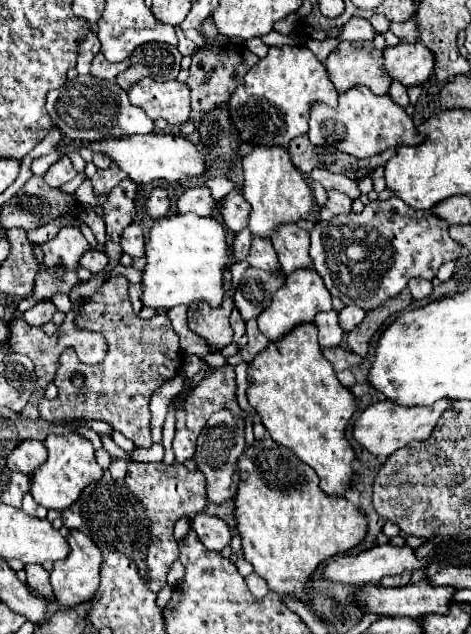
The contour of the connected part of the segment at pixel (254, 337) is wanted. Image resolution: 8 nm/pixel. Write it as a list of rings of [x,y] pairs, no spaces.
[[[255,320],[247,322],[247,336],[249,336],[249,344],[245,348],[239,348],[239,352],[235,356],[227,358],[229,366],[237,366],[239,362],[245,362],[245,360],[257,356],[257,352],[263,352],[265,346],[269,344],[269,340],[265,340],[265,336],[259,332]]]

